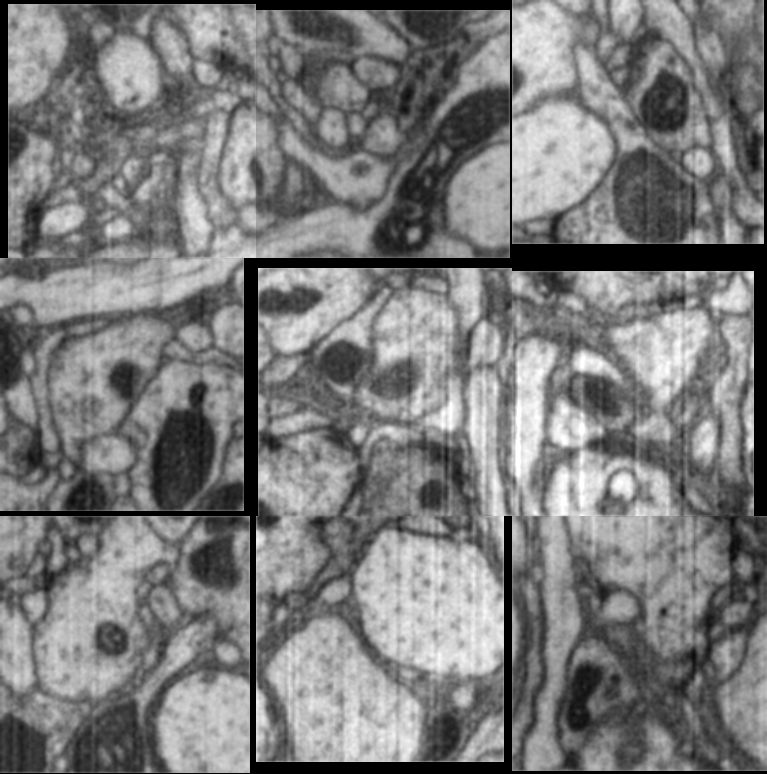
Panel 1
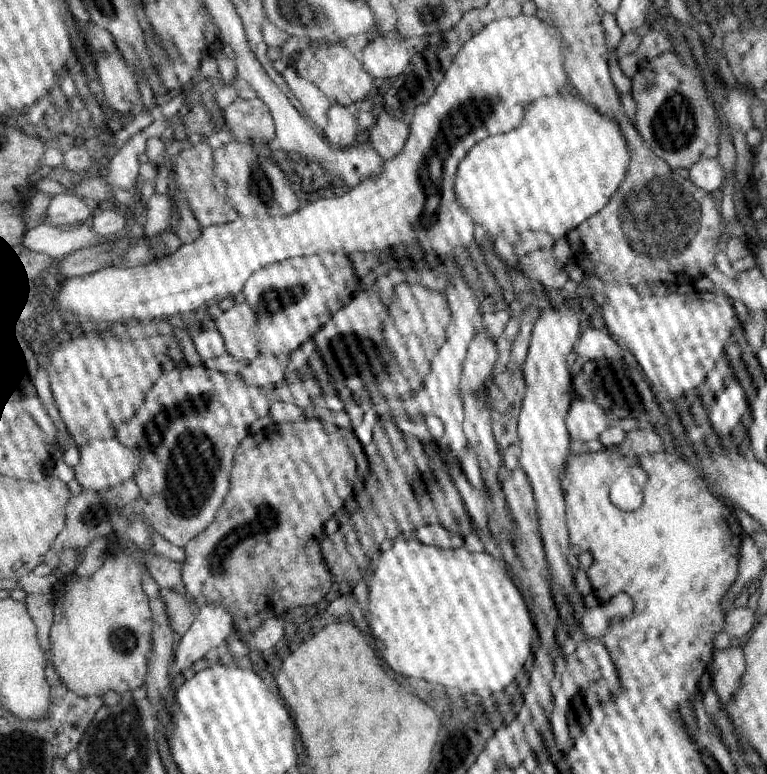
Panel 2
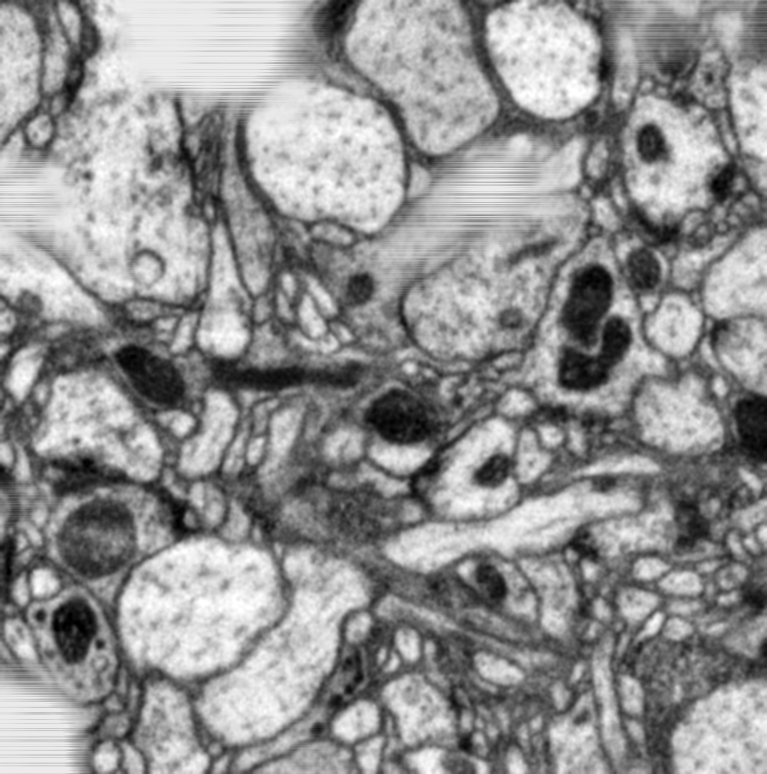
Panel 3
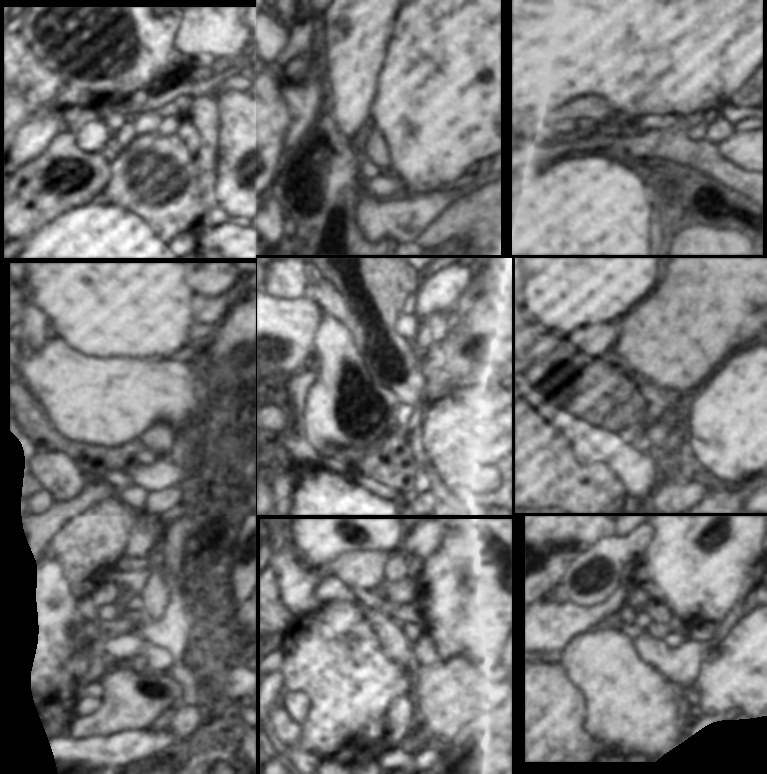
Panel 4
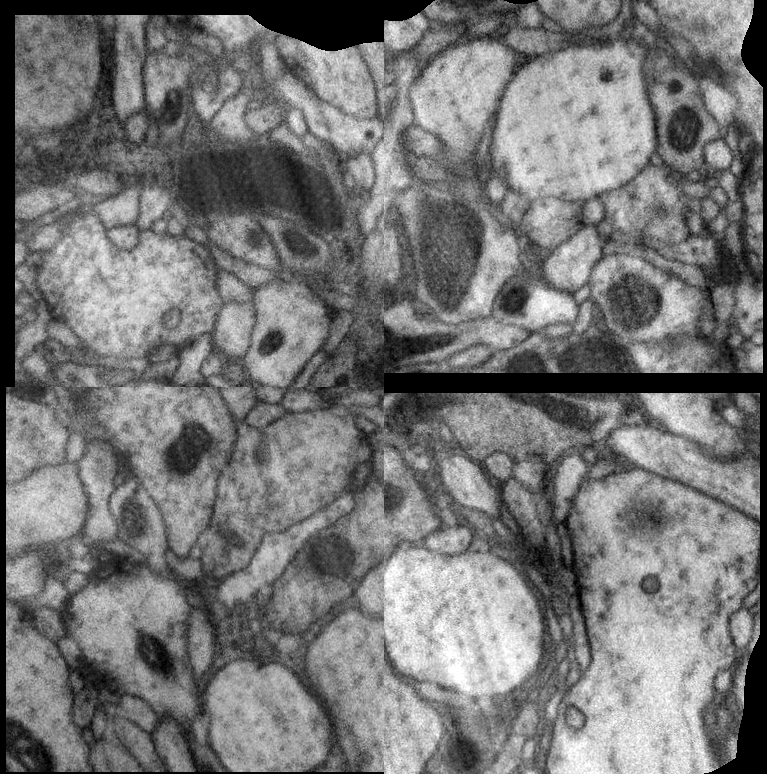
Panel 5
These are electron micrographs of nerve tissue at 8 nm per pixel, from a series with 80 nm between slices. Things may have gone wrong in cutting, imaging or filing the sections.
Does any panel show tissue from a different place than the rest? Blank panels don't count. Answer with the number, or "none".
none

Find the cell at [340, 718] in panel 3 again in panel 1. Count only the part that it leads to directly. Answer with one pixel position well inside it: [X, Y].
[377, 75]

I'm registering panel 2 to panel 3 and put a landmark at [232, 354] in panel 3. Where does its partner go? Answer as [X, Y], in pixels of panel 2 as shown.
[537, 411]

